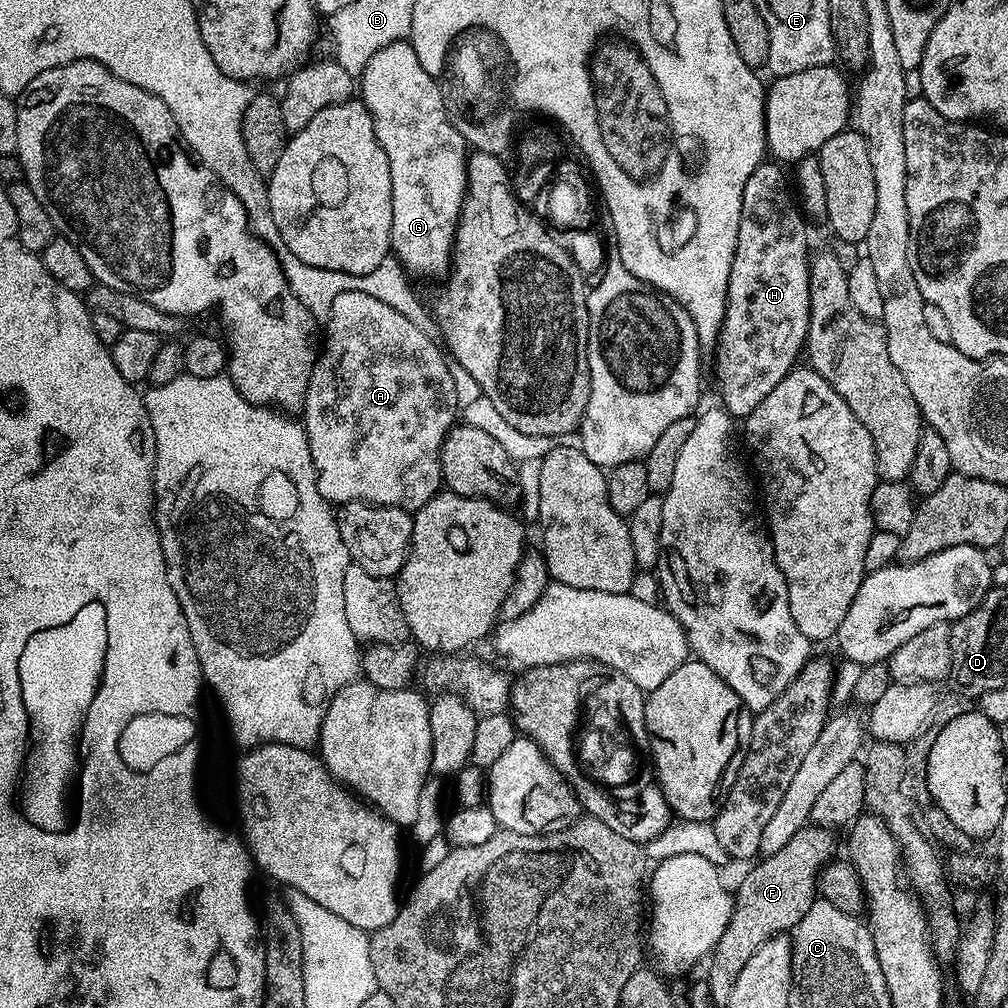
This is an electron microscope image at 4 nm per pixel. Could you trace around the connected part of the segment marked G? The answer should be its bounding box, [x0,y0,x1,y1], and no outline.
[358,39,470,277]

